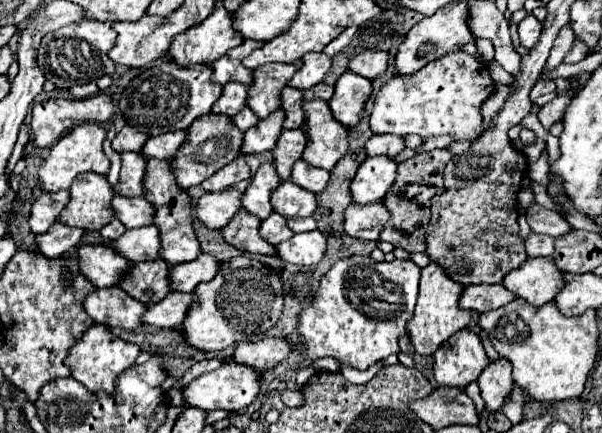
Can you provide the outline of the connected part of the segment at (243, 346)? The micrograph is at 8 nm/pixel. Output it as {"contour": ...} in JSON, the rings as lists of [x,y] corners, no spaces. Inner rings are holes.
{"contour":[[[271,337],[271,339],[261,339],[257,343],[239,343],[233,353],[233,361],[263,373],[267,369],[273,369],[289,353],[291,345],[285,339]]]}

